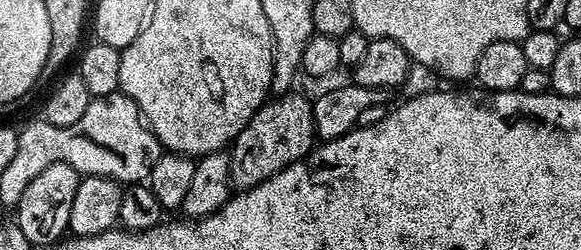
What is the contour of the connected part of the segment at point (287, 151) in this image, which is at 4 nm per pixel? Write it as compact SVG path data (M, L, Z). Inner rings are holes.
M295 93L280 94L264 102L253 120L249 120L247 127L231 143L231 180L236 191L248 190L269 180L269 176L281 172L315 149L317 135L311 111L312 99Z

